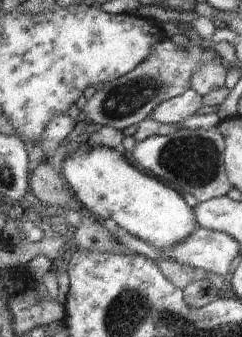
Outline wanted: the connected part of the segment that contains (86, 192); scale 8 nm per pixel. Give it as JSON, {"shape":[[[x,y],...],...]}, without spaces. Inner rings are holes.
{"shape":[[[87,140],[76,152],[62,160],[59,166],[78,205],[83,205],[109,223],[117,224],[130,235],[140,238],[158,249],[170,249],[174,245],[181,244],[199,227],[193,207],[188,206],[188,202],[181,194],[166,184],[162,184],[154,176],[144,174],[142,169],[133,164],[127,153],[123,154],[113,146],[93,147]]]}

